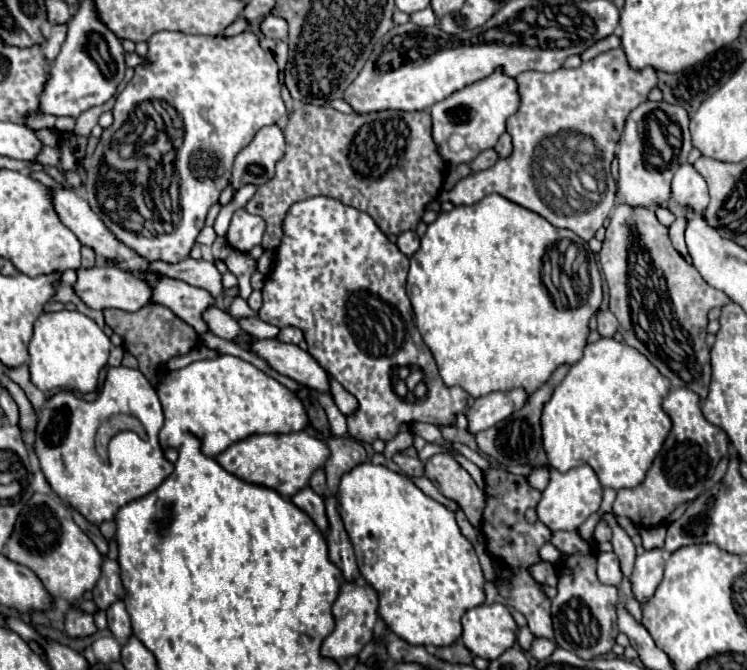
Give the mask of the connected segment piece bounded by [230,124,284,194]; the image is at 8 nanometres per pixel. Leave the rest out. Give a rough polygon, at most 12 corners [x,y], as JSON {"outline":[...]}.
{"outline":[[264,126],[236,156],[234,194],[264,186],[284,156],[280,126]]}

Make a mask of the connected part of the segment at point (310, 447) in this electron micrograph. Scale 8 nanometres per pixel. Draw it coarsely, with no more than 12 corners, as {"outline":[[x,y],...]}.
{"outline":[[302,430],[254,434],[216,462],[292,498],[328,446]]}

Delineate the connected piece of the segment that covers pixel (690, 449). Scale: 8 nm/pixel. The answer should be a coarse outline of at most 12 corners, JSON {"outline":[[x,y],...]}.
{"outline":[[700,398],[662,402],[672,430],[614,514],[658,526],[698,498],[730,454]]}

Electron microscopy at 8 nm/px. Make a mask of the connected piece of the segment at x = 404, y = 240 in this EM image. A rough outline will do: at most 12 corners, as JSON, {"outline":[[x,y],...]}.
{"outline":[[416,232],[398,236],[396,246],[402,254],[412,256],[420,248]]}

